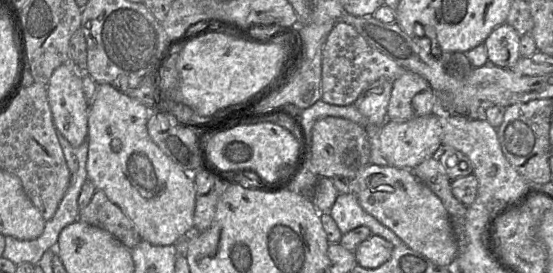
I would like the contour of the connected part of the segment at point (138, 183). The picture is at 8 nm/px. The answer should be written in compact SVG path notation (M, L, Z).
M97 84L92 101L88 101L87 174L96 190L102 190L131 220L141 239L157 246L174 245L186 232L194 228L196 190L191 174L175 164L153 142L147 121L150 110L109 84Z

